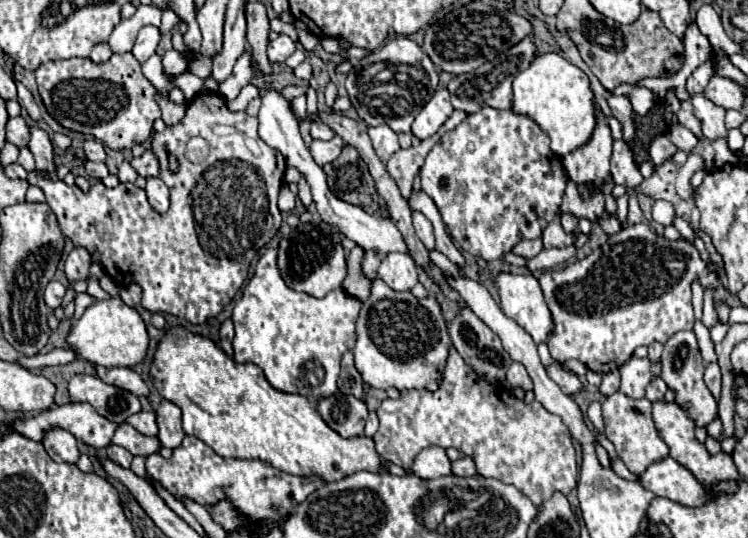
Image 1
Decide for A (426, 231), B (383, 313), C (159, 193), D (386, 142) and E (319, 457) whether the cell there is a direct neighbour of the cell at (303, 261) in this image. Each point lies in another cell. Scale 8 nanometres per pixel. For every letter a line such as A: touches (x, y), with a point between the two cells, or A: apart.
A: apart
B: apart
C: apart
D: apart
E: apart

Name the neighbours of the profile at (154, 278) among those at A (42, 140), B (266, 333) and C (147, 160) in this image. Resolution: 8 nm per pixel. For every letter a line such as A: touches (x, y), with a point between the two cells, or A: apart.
A: touches (42, 172)
B: touches (243, 285)
C: touches (156, 157)

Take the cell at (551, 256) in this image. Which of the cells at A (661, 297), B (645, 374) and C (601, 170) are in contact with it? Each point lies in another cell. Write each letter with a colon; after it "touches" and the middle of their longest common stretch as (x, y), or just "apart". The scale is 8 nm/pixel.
A: touches (557, 267)
B: apart
C: apart

